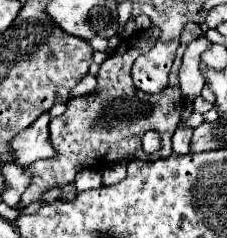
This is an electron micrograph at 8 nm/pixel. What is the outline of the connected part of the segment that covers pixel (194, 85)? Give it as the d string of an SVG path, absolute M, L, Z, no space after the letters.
M205 35L197 37L193 43L187 45L187 51L185 51L181 67L179 67L179 89L187 101L193 101L195 97L201 95L205 81L201 79L199 63L201 63L201 55L209 47L211 47L211 41Z

